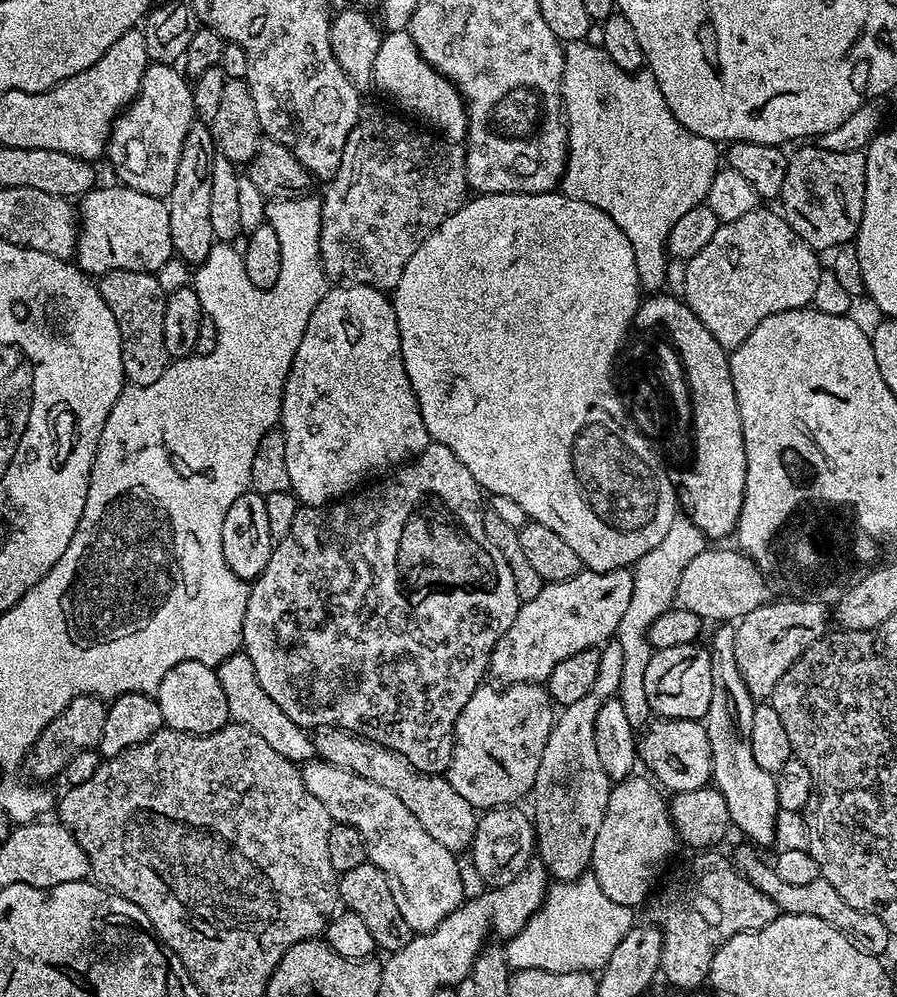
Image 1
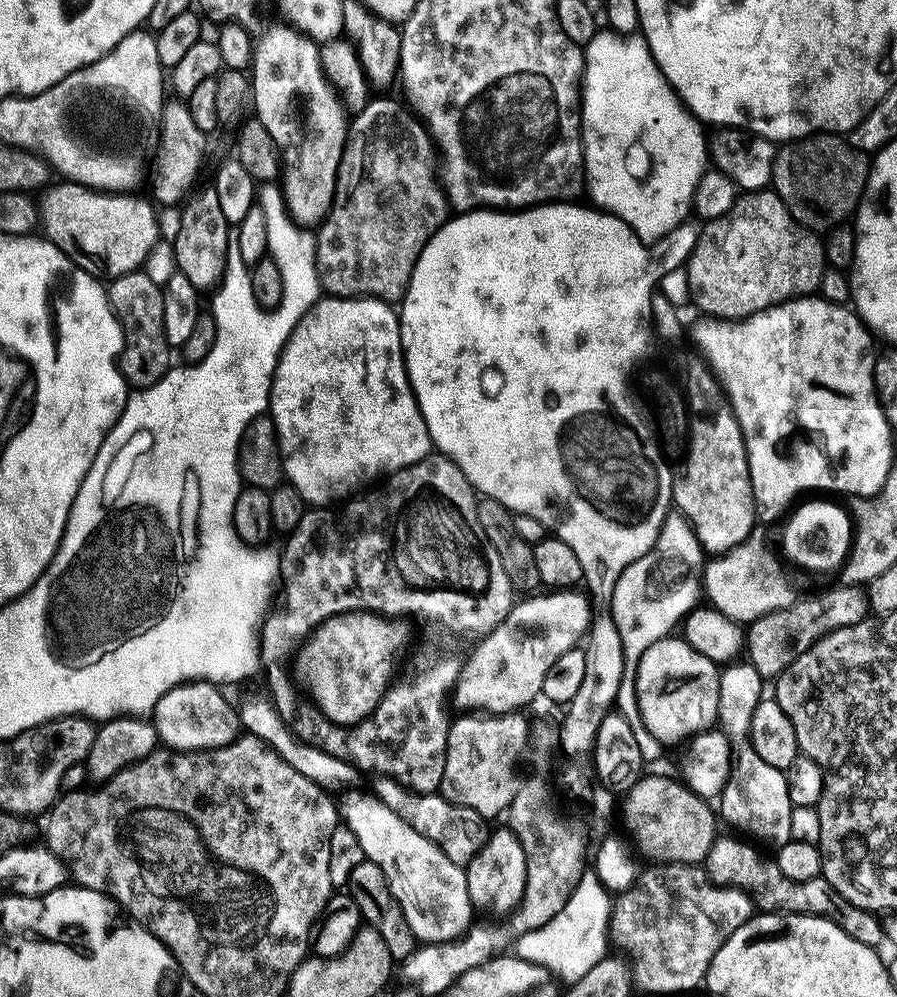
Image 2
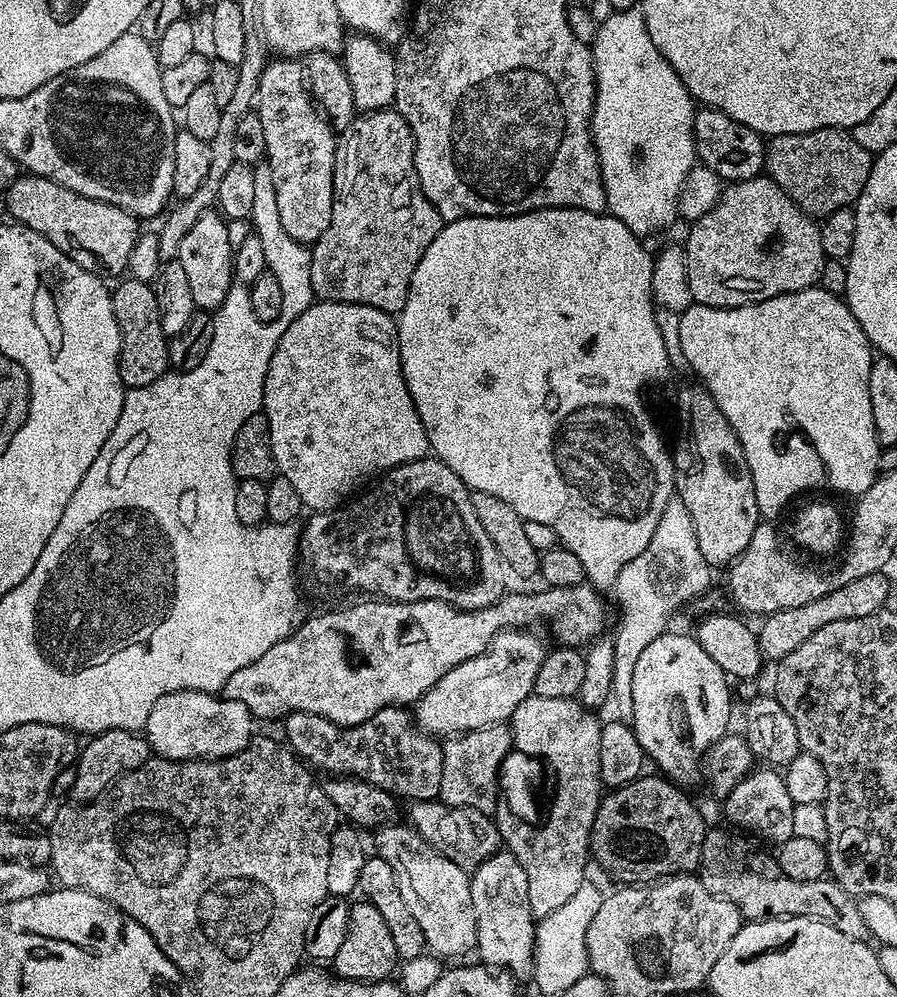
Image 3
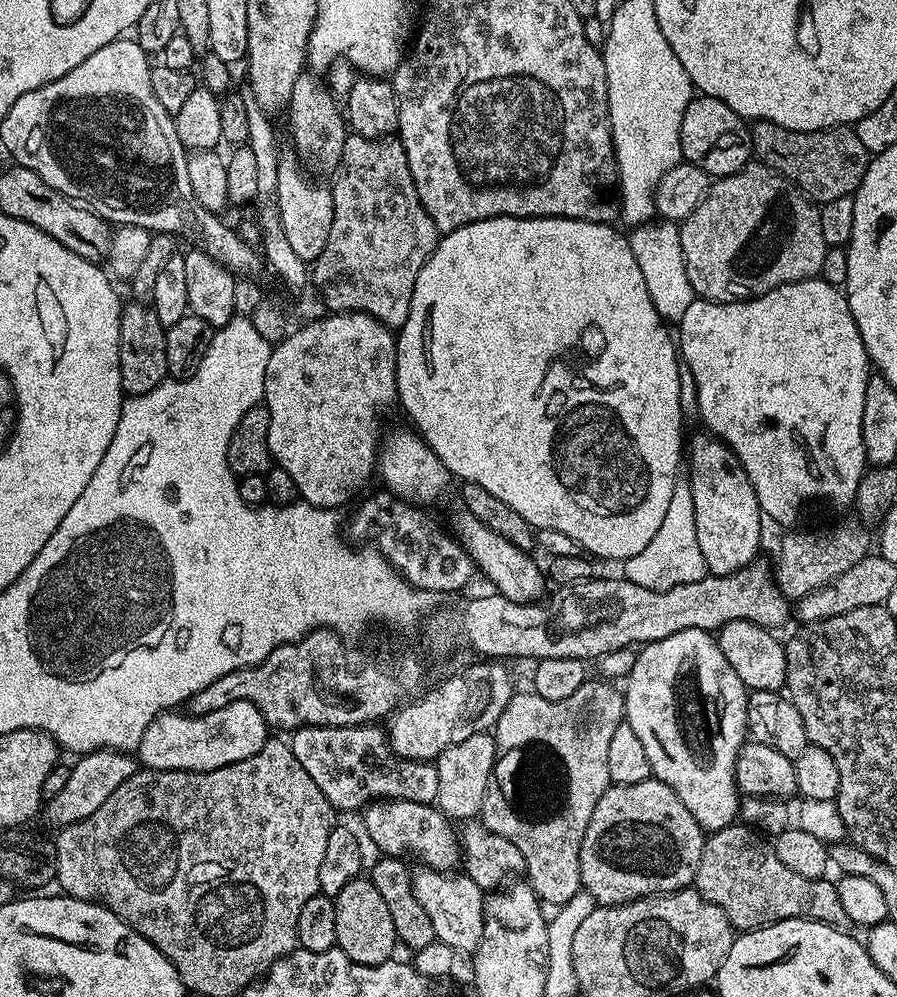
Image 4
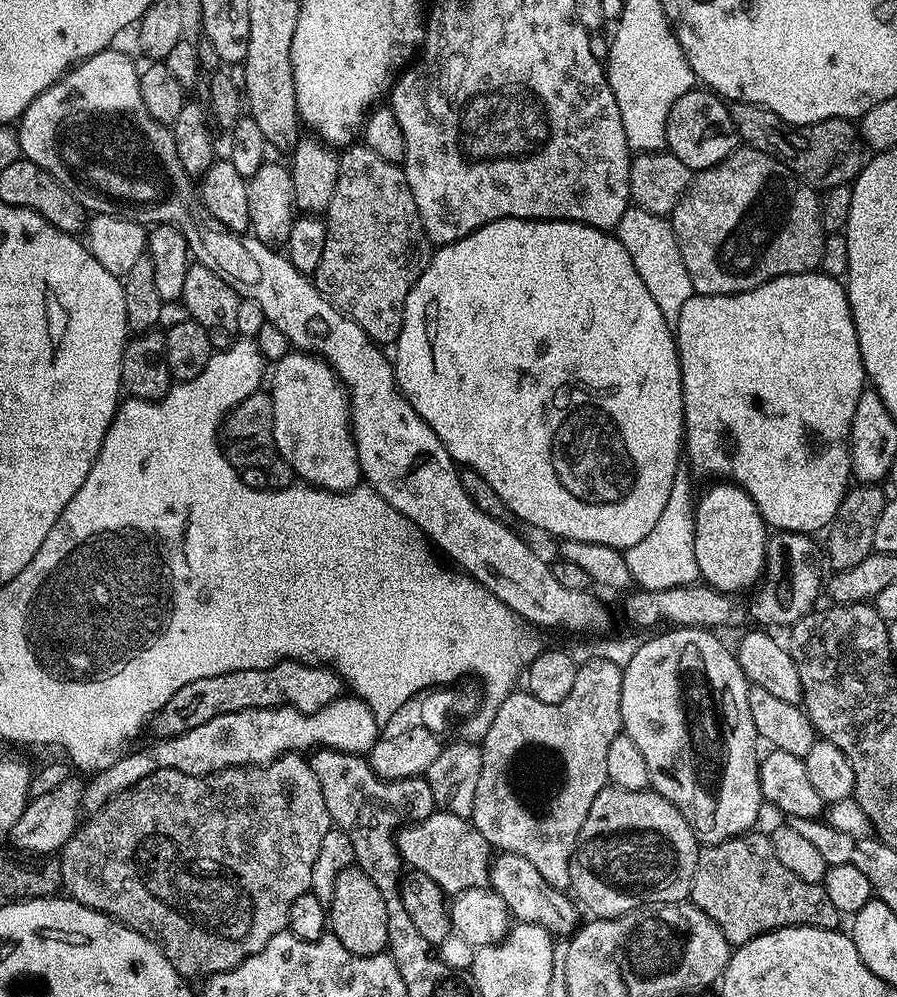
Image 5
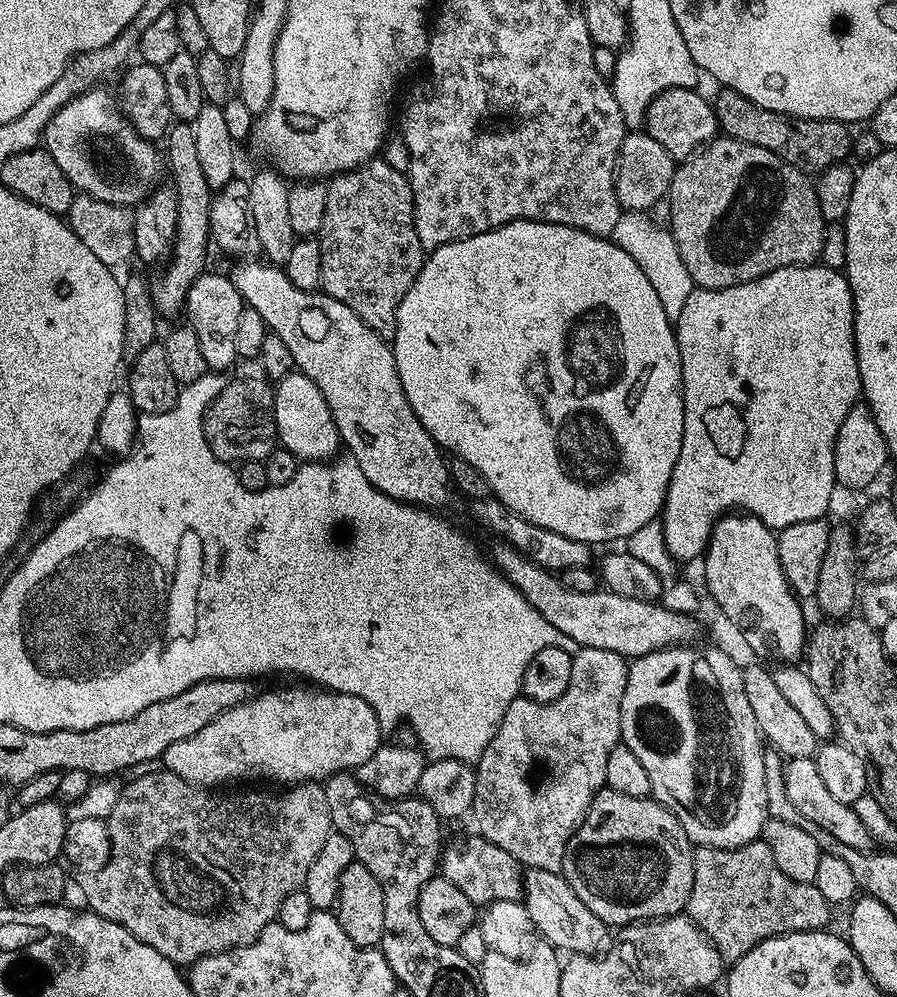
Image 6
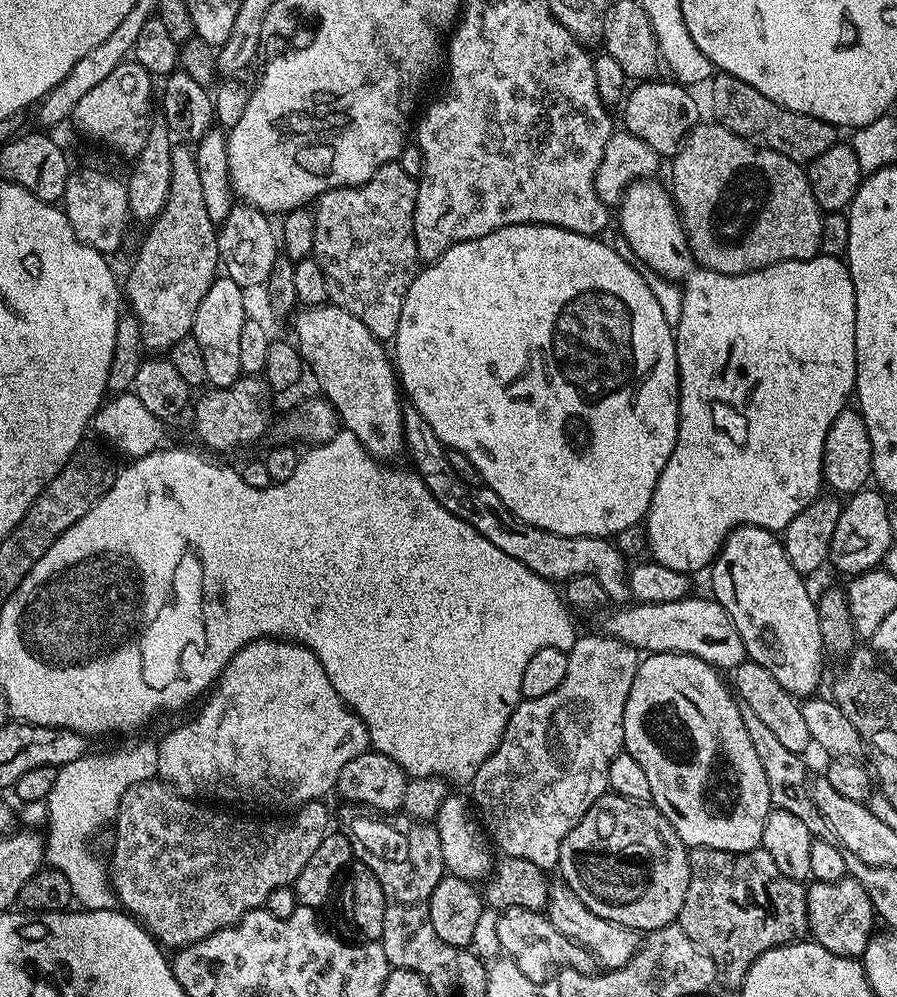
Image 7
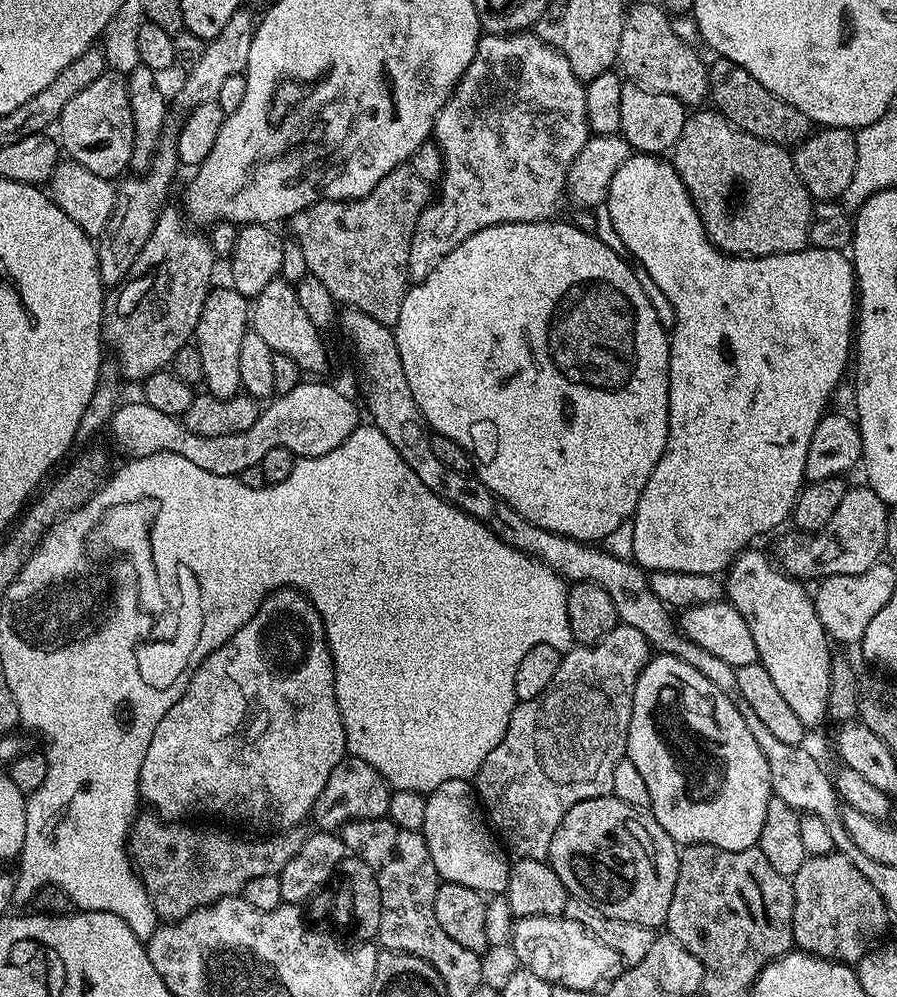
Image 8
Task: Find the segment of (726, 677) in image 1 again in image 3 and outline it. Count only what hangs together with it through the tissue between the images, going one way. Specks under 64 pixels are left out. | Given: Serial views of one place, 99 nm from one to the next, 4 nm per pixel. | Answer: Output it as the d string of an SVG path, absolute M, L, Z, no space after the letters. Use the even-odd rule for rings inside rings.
M760 766L743 776L734 786L734 790L730 790L730 794L723 797L722 804L724 816L733 824L733 829L743 830L761 841L769 840L772 846L786 842L793 835L794 805L786 791L783 775L771 767Z

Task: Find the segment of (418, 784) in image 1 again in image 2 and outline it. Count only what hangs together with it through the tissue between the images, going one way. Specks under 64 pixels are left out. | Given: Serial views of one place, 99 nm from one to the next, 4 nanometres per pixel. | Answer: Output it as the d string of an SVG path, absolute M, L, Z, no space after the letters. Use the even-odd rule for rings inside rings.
M388 774L377 775L373 780L376 781L370 788L374 795L386 806L390 806L390 810L394 810L394 814L398 814L402 822L410 822L410 826L414 826L414 830L418 830L422 838L430 838L430 842L438 845L442 854L450 858L450 862L461 866L468 865L474 854L478 854L478 850L482 850L482 846L487 842L489 821L474 810L463 808L461 804L452 804L439 794L413 792L411 788L405 788Z

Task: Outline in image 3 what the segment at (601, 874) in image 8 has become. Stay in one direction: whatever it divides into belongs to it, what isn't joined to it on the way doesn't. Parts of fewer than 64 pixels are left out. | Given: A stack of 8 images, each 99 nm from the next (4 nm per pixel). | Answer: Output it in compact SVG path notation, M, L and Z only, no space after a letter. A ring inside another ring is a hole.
M641 775L633 784L609 791L596 812L590 856L621 885L659 882L665 876L683 876L699 869L706 823L683 787L663 775Z

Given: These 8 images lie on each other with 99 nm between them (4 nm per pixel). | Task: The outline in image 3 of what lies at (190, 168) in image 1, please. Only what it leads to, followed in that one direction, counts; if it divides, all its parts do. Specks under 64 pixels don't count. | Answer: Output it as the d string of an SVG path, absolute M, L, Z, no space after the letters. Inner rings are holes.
M209 210L202 213L194 226L186 232L175 257L190 282L190 294L194 296L197 309L211 314L222 306L222 302L226 302L226 294L234 283L234 239L228 233L228 227L229 221L219 211Z

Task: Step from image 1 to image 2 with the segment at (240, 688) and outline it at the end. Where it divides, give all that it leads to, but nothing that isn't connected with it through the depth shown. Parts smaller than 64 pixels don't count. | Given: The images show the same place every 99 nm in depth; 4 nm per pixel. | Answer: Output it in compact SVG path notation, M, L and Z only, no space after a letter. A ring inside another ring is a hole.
M271 699L248 700L244 705L239 705L238 719L241 729L247 735L256 736L262 742L269 744L283 760L290 762L290 766L294 766L294 770L298 770L298 774L302 774L302 778L310 778L310 782L314 782L320 788L352 790L359 785L356 784L362 779L359 768L347 764L342 758L334 758L334 754L326 754L321 748L315 748L312 744L303 744L291 727L286 722L282 722Z

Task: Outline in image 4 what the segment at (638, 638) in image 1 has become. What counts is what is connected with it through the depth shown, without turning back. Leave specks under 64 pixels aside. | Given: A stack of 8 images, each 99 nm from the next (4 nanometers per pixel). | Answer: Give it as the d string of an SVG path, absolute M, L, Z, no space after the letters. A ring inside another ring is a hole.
M677 479L674 494L670 494L670 506L662 517L662 526L650 538L649 544L634 558L623 561L623 579L644 586L646 590L665 592L674 586L686 586L686 582L698 582L709 575L706 558L698 546L698 530L694 522L694 497L690 494L690 482Z

